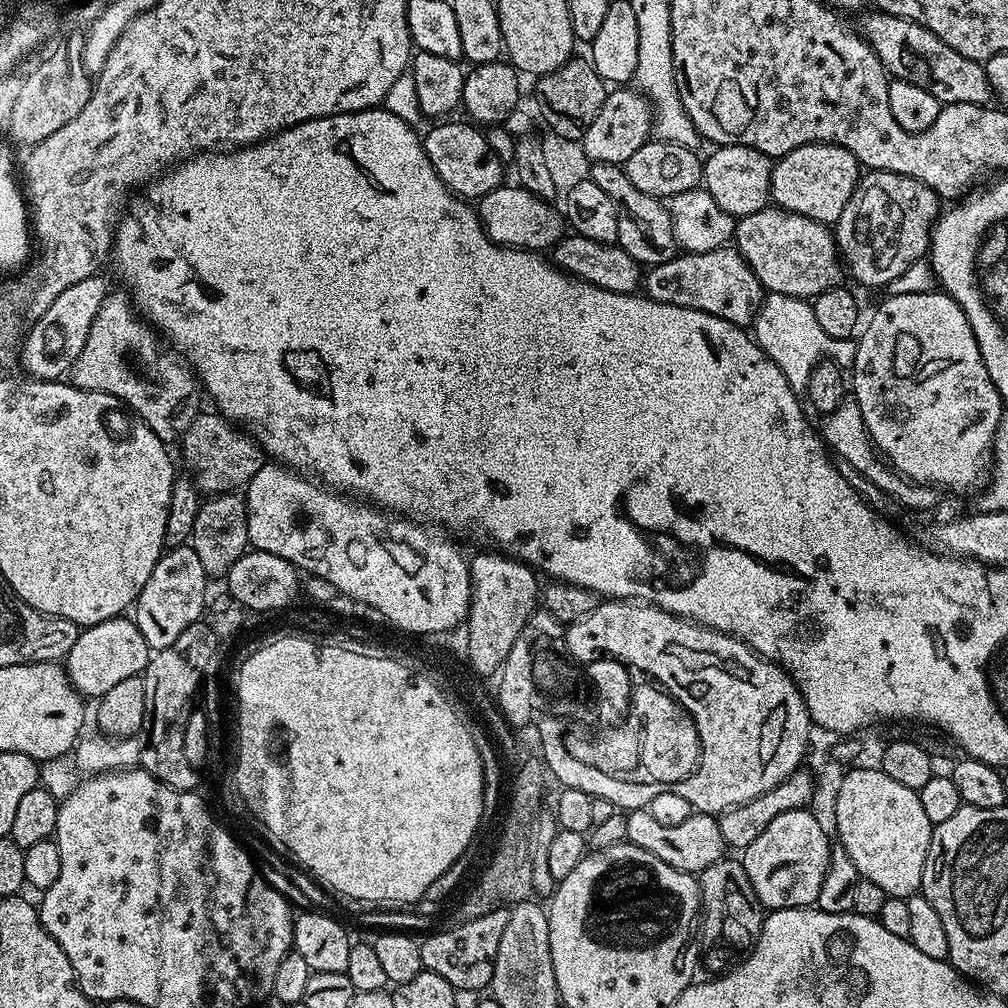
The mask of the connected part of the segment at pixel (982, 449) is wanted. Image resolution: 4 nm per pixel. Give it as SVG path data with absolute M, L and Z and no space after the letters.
M943 290L898 294L897 296L889 295L885 299L877 306L876 313L869 318L868 325L866 325L867 320L863 325L863 328L865 327L864 333L862 333L862 328L856 340L856 357L850 369L850 392L856 401L858 410L862 410L864 425L870 434L872 444L877 453L905 480L911 480L914 484L927 484L928 487L937 490L945 488L948 492L977 493L989 483L992 466L992 443L1006 408L1000 402L1000 395L994 382L990 382L990 374L986 374L986 362L982 362L982 354L978 350L974 330L970 330L970 322L966 318L962 306L958 306L958 302L954 302L954 298L950 298L948 293Z

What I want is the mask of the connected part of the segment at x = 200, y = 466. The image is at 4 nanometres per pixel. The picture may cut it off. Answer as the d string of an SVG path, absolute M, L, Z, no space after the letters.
M201 410L196 413L194 422L184 432L182 445L184 444L184 460L188 463L187 471L196 482L197 489L204 494L219 494L221 492L236 492L243 489L262 470L266 462L266 453L243 428L225 420L219 412L215 410Z

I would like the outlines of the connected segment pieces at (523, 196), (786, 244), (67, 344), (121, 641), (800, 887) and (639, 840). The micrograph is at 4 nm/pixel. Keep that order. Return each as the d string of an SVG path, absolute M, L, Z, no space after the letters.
M501 186L479 197L478 215L488 237L504 248L548 250L560 241L566 232L566 221L559 211L552 209L547 200L530 194L526 189Z
M775 206L763 208L736 220L732 240L767 293L810 300L843 281L844 267L833 233L827 225L804 215Z
M97 274L90 278L82 278L82 282L74 282L67 290L62 290L45 312L35 317L36 325L27 329L19 349L20 364L27 375L35 380L55 380L67 377L72 371L78 354L82 354L82 346L86 346L86 338L90 334L90 326L94 314L98 314L98 306L107 298L110 285Z
M127 615L115 616L106 622L89 624L70 646L66 657L66 671L70 682L85 698L99 698L117 682L141 675L148 665L150 649L135 619Z
M808 808L786 810L786 814L778 814L748 848L743 849L742 863L746 870L746 878L750 878L750 886L754 886L754 894L760 899L765 909L806 908L815 905L818 890L822 890L822 878L826 878L826 870L830 862L833 845L828 844L828 836L820 825L818 817Z
M634 808L626 815L627 843L642 846L642 850L650 850L654 858L662 858L670 866L683 872L698 874L706 870L706 866L714 866L714 862L725 859L726 845L722 838L720 821L715 815L706 812L688 814L685 820L677 824L663 824L656 820L652 810L648 808Z

